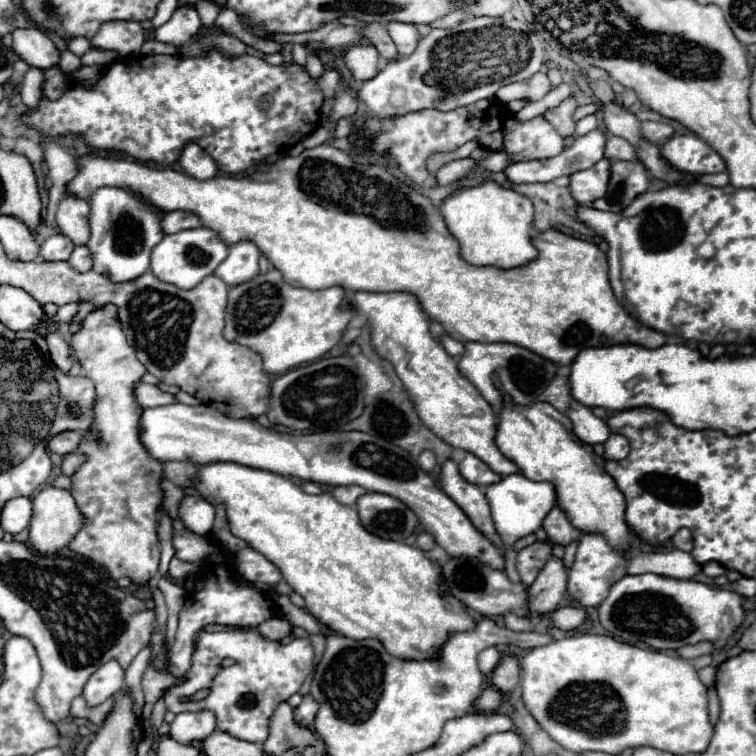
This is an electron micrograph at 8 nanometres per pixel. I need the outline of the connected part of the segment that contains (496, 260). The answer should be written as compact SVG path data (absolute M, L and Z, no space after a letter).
M485 180L479 186L461 188L439 206L447 228L461 244L461 256L475 266L495 266L495 268L515 268L523 266L537 256L531 244L533 226L533 204L525 194L497 184L495 180Z

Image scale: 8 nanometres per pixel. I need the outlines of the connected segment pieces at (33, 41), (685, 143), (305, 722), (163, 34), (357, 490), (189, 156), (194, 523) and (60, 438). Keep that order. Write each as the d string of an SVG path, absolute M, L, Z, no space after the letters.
M18 28L11 34L13 36L13 50L35 68L51 68L59 62L59 50L51 42L51 38L41 29Z
M693 134L673 136L661 148L661 152L665 160L681 172L689 172L689 174L725 172L723 158L713 148L709 148L707 142L703 142L699 136Z
M303 696L303 702L295 708L295 722L303 728L311 728L317 710L319 710L319 704L311 696Z
M179 6L171 16L171 20L155 30L155 38L159 42L179 48L187 44L199 30L201 30L201 20L197 10L193 6Z
M337 486L337 488L333 488L333 496L335 496L335 500L337 502L341 502L341 504L355 504L357 502L357 498L361 496L361 494L365 494L367 490L363 490L361 486Z
M191 142L183 148L179 164L181 164L183 172L187 172L189 176L199 178L199 180L209 180L217 174L217 166L215 166L213 158L195 142Z
M187 494L179 504L179 518L197 534L209 534L215 518L215 508L201 496Z
M61 432L61 434L57 434L55 438L49 440L47 448L51 452L57 452L59 456L67 456L67 454L77 450L81 438L83 438L83 432Z

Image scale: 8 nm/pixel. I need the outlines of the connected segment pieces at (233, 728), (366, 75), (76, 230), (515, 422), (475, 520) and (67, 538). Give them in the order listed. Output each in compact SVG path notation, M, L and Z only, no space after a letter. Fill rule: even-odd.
M201 630L195 640L191 670L183 676L183 684L167 690L165 704L167 710L175 714L209 708L215 712L217 730L223 730L239 740L265 742L271 712L279 702L289 700L291 694L299 692L311 668L313 648L309 638L293 638L289 644L279 644L259 636L253 630ZM197 692L203 692L201 700L185 700Z
M345 46L341 48L345 66L355 80L371 80L381 70L381 58L375 46Z
M65 196L57 208L57 216L55 216L57 226L61 234L65 234L67 238L71 238L71 242L75 242L75 246L87 244L89 238L87 214L89 214L87 200L75 196Z
M503 394L503 406L495 410L497 416L497 432L495 432L495 446L499 452L517 464L517 468L529 478L529 480L547 480L555 484L557 490L557 506L565 510L565 514L571 518L571 522L581 530L581 532L599 532L607 538L607 542L617 548L617 550L627 550L631 548L631 542L635 536L629 532L627 522L625 522L625 496L617 488L615 480L605 472L605 458L597 456L593 448L585 442L581 442L575 432L571 420L555 410L549 402L535 402L531 406L515 406L509 394Z
M447 460L441 468L441 488L447 496L455 500L455 504L467 514L471 524L487 536L497 548L503 548L503 542L495 530L491 510L487 504L485 494L481 492L479 486L469 484L457 470L457 464L453 460Z
M41 488L33 496L33 518L31 518L31 526L29 526L29 540L39 552L43 552L43 554L59 552L61 548L65 548L71 542L71 538L79 532L81 526L83 526L83 516L69 490Z

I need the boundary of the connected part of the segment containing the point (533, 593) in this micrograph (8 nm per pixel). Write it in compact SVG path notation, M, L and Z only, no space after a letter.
M551 558L527 590L527 606L533 614L545 616L553 612L567 590L567 568L561 560Z

